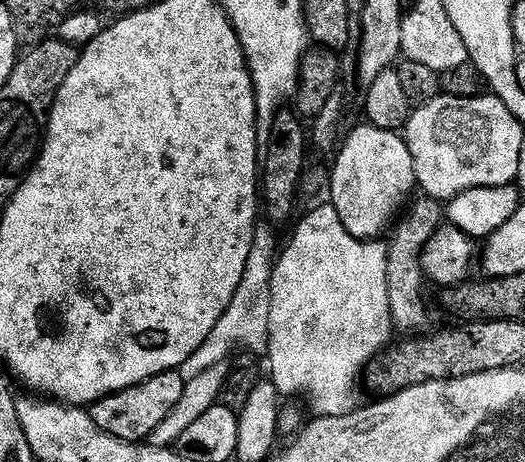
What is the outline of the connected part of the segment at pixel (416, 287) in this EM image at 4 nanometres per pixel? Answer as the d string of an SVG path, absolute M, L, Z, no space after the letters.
M433 198L421 199L418 201L415 199L405 209L401 219L393 225L394 237L388 240L386 250L386 281L388 282L390 314L393 323L397 327L399 324L402 328L422 328L426 324L426 304L422 301L422 284L424 285L421 262L422 247L444 220L444 208L439 201Z

